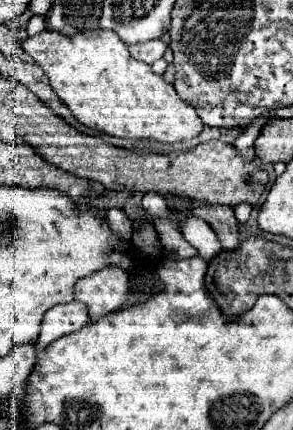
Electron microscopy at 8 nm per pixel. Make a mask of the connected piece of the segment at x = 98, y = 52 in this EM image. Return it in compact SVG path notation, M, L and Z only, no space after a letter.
M94 29L88 33L78 33L74 37L58 35L54 31L42 31L40 35L26 37L22 41L22 49L34 59L34 63L42 67L42 71L50 79L52 89L64 101L64 105L70 109L76 121L94 131L102 131L106 135L114 135L122 139L178 143L178 141L186 141L200 135L204 129L204 123L194 111L194 107L182 101L170 83L166 83L160 75L152 73L150 65L130 59L128 47L114 31Z

